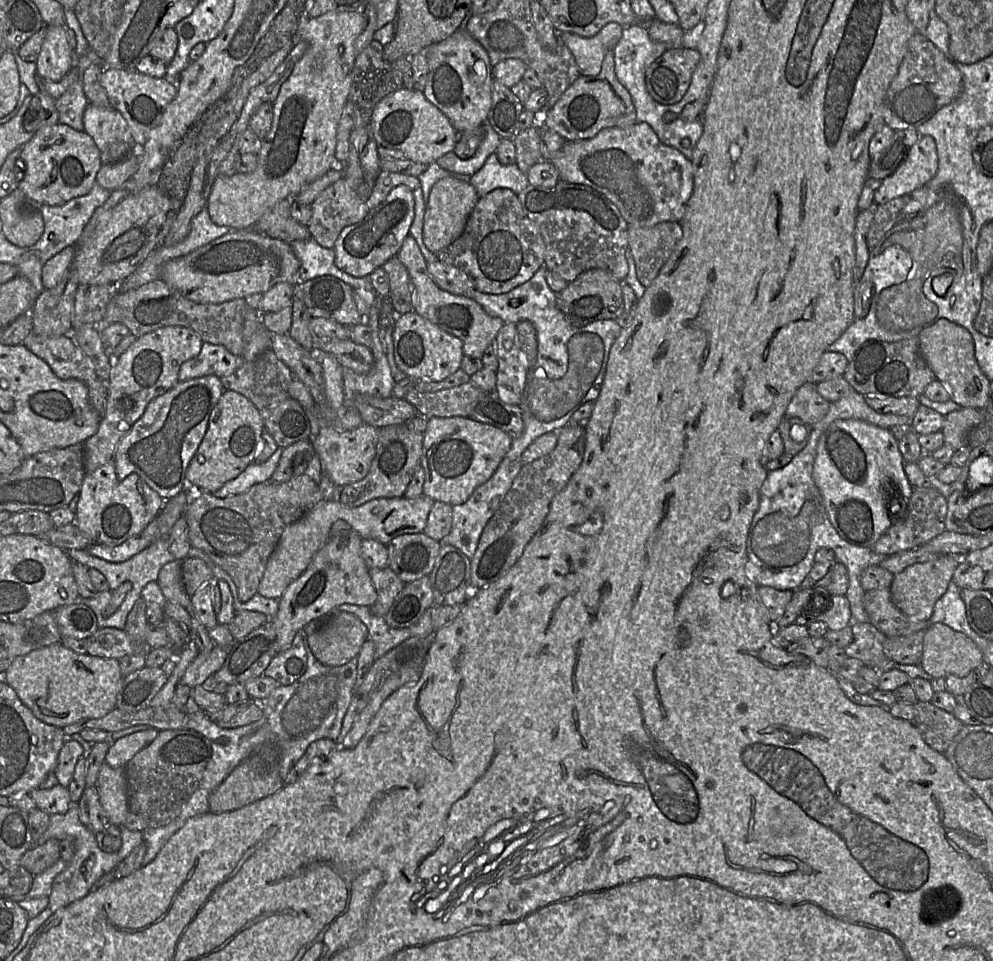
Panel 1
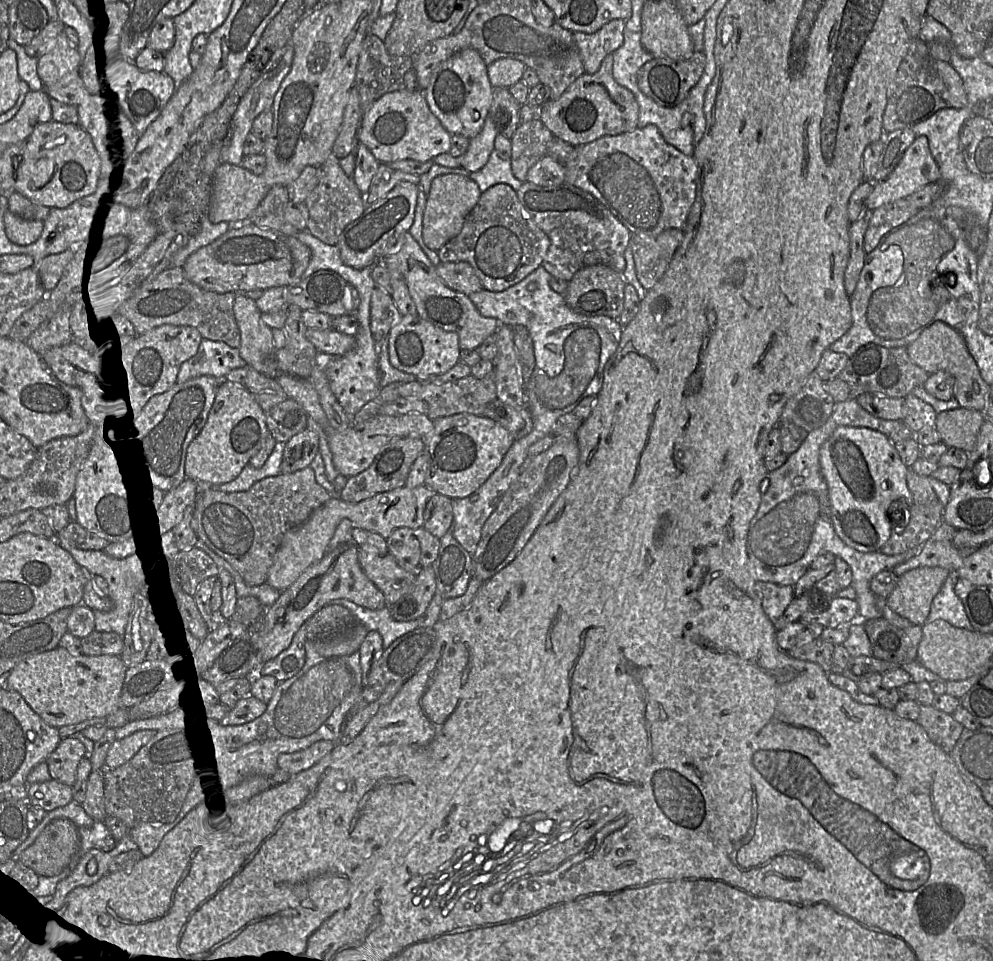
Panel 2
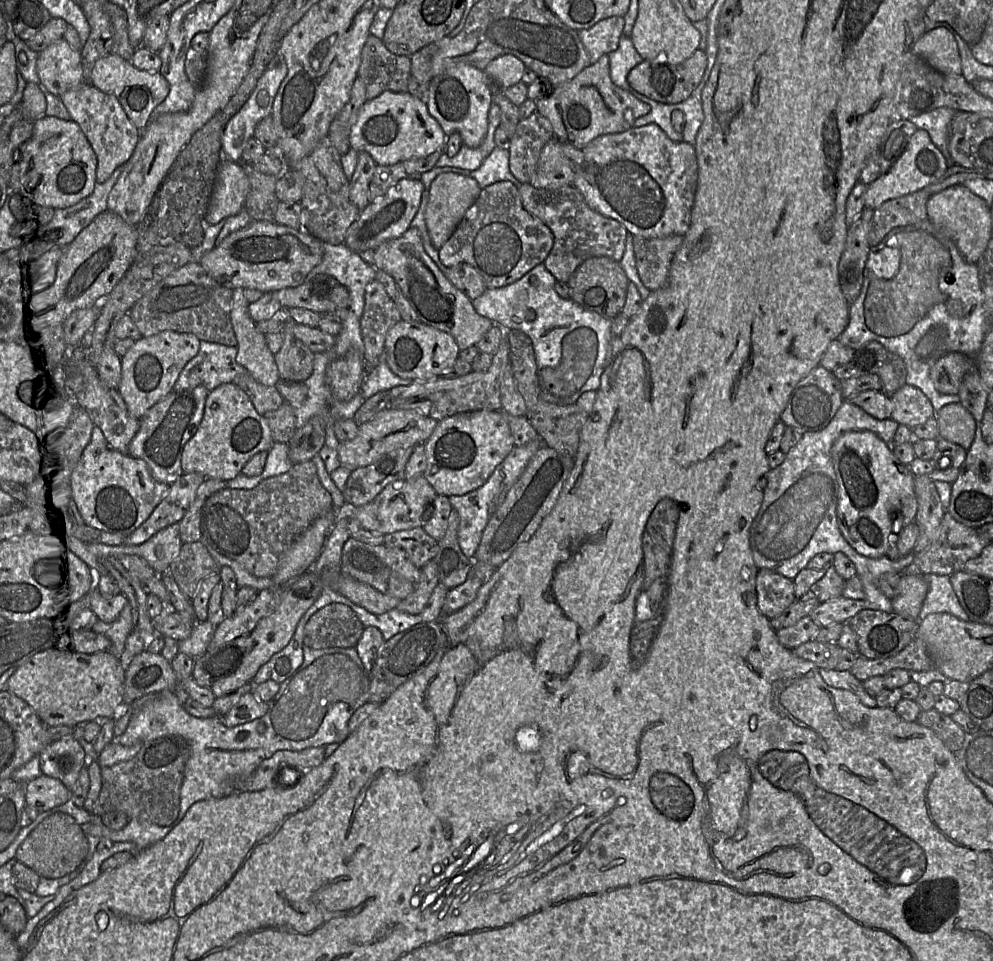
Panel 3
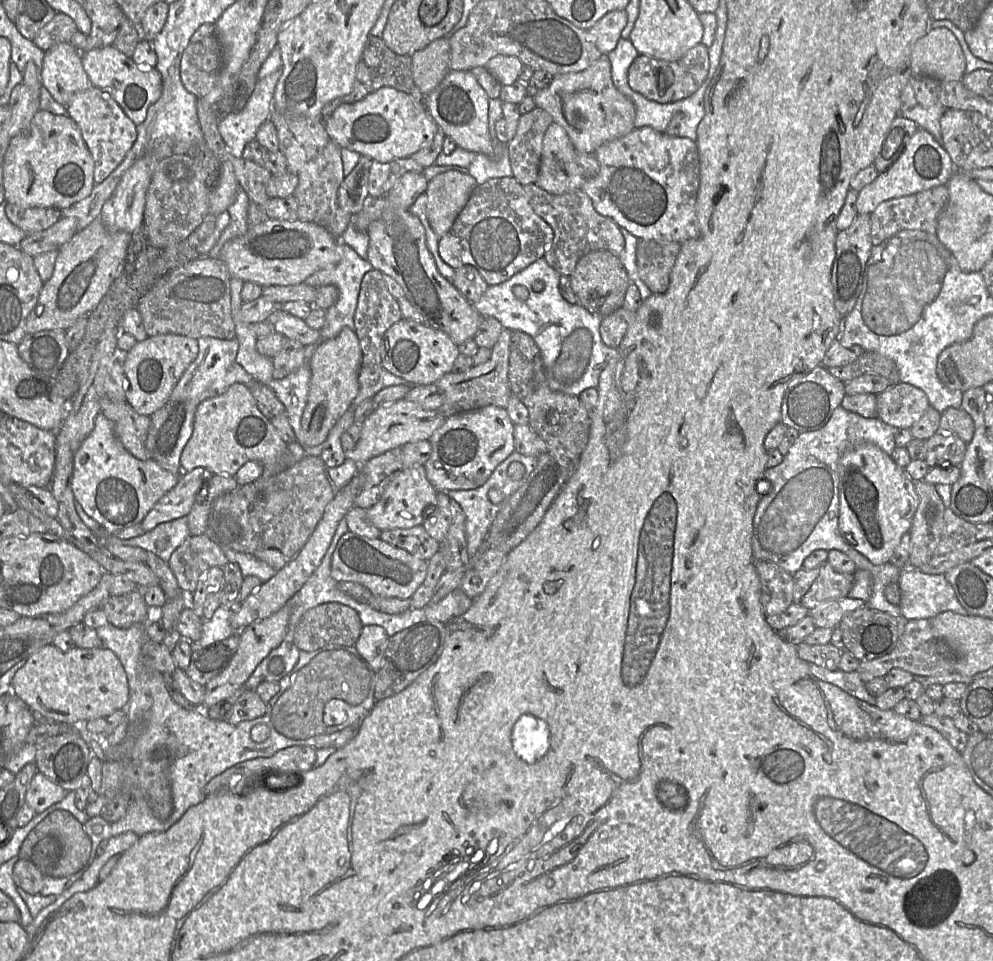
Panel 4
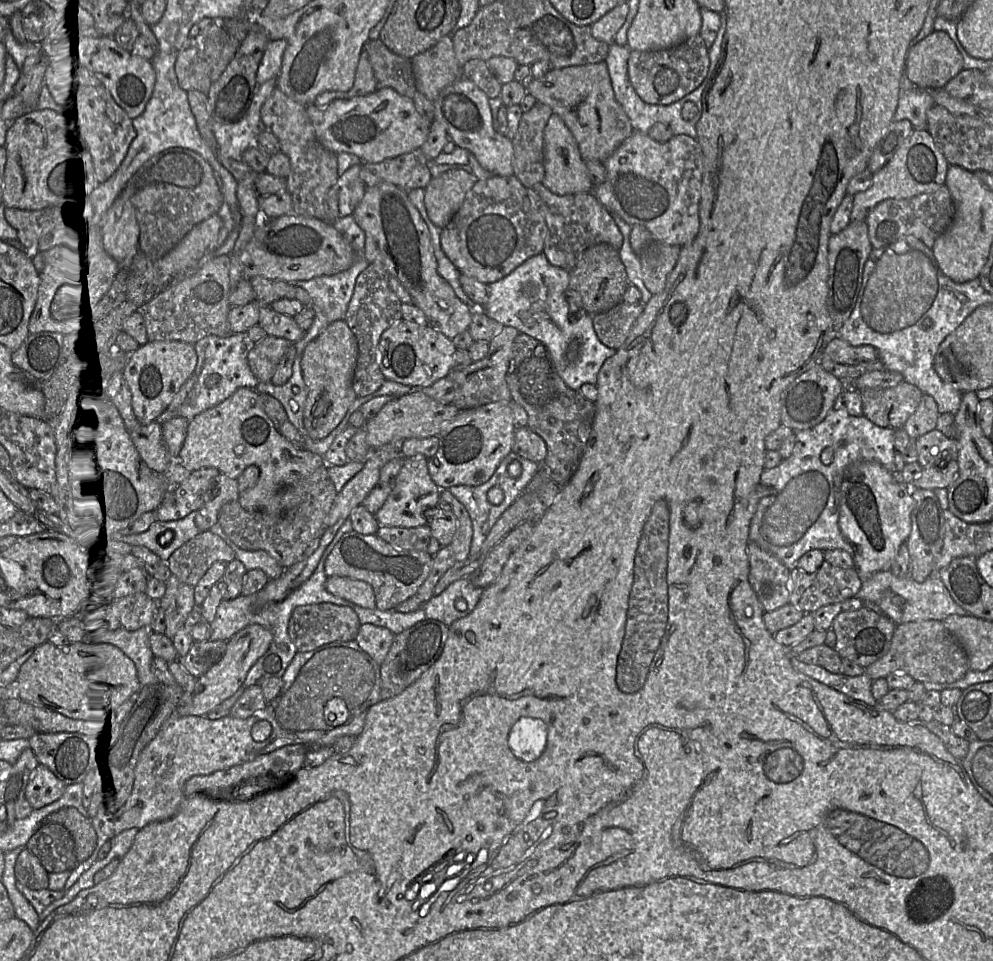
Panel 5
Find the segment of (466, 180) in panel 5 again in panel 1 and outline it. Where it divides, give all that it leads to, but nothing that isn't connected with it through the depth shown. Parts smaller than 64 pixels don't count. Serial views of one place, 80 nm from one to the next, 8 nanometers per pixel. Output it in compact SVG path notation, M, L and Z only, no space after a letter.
M445 177L438 180L431 188L428 203L425 207L423 222L423 241L425 246L434 254L461 236L467 219L479 200L474 186L455 177Z

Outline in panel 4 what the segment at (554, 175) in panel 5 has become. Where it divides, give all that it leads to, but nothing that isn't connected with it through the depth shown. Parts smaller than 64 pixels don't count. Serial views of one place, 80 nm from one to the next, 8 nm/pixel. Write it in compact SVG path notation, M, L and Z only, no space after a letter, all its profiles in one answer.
M553 121L544 135L535 184L554 195L581 190L586 177L577 163L577 153L566 130Z

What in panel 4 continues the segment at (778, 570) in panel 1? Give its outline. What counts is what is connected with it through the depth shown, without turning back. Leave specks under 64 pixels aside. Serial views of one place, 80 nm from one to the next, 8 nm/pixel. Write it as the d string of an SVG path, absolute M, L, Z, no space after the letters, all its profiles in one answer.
M837 407L828 422L814 431L800 432L790 447L783 461L773 468L767 468L759 478L759 492L761 499L753 518L752 552L755 559L769 561L777 564L784 571L793 575L800 570L803 561L815 550L839 550L853 560L857 569L867 570L873 579L872 594L866 606L886 612L893 616L901 614L898 605L891 604L885 596L888 584L897 582L901 569L890 562L874 565L865 556L856 551L846 542L839 530L839 474L838 463L842 453L849 447L870 443L879 447L886 454L894 451L895 437L899 429L882 422L879 418L864 418L859 414Z

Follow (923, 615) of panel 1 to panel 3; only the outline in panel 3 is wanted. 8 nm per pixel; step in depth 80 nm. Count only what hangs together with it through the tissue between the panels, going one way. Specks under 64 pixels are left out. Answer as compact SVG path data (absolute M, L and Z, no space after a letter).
M902 574L897 593L891 599L893 613L916 621L927 591L928 584L923 576Z

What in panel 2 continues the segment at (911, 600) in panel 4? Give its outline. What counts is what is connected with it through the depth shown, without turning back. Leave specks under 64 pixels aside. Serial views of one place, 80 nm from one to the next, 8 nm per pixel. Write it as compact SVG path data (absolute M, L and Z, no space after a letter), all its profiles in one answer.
M950 574L932 600L927 622L942 619L951 625L973 631L963 603L954 591L956 575Z

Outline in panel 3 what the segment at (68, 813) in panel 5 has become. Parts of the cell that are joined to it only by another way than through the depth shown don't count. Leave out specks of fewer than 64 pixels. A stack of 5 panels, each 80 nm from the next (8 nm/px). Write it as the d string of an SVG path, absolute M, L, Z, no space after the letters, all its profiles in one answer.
M56 812L45 818L24 840L16 852L18 862L34 870L42 878L57 879L74 871L89 850L88 840L75 819Z

